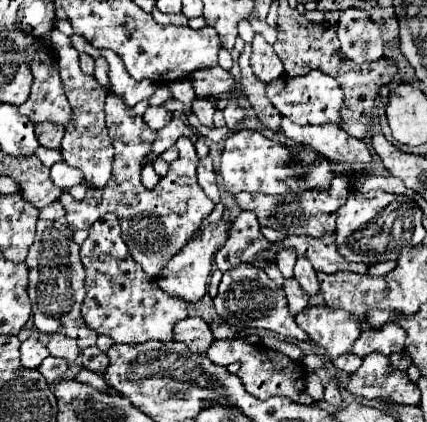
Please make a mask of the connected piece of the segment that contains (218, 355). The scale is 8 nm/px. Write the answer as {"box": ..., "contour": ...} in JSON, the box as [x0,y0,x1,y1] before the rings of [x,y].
{"box":[206,339,314,405],"contour":[[[224,339],[224,341],[214,341],[210,345],[210,349],[206,351],[206,357],[216,363],[216,365],[230,365],[234,361],[240,361],[240,369],[238,369],[238,377],[242,381],[242,385],[246,387],[246,391],[258,399],[270,399],[270,397],[288,397],[292,401],[298,401],[302,405],[312,405],[314,399],[306,393],[306,371],[304,365],[298,361],[292,361],[290,357],[270,351],[266,347],[260,345],[250,345],[244,339]]]}

